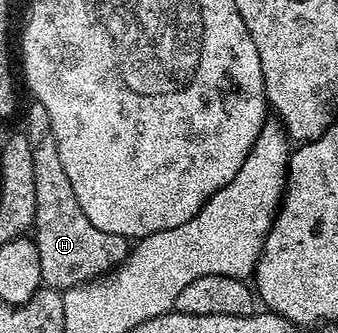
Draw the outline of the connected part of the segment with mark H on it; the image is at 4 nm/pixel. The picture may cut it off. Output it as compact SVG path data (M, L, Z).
M30 103L25 116L23 135L31 142L31 163L35 165L35 218L31 229L31 239L37 243L41 283L47 288L64 290L80 284L90 284L109 275L129 256L131 244L124 236L112 236L99 226L94 226L91 218L83 214L71 181L63 171L63 161L59 159L59 146L55 142L55 130L51 130L51 118L43 105Z

